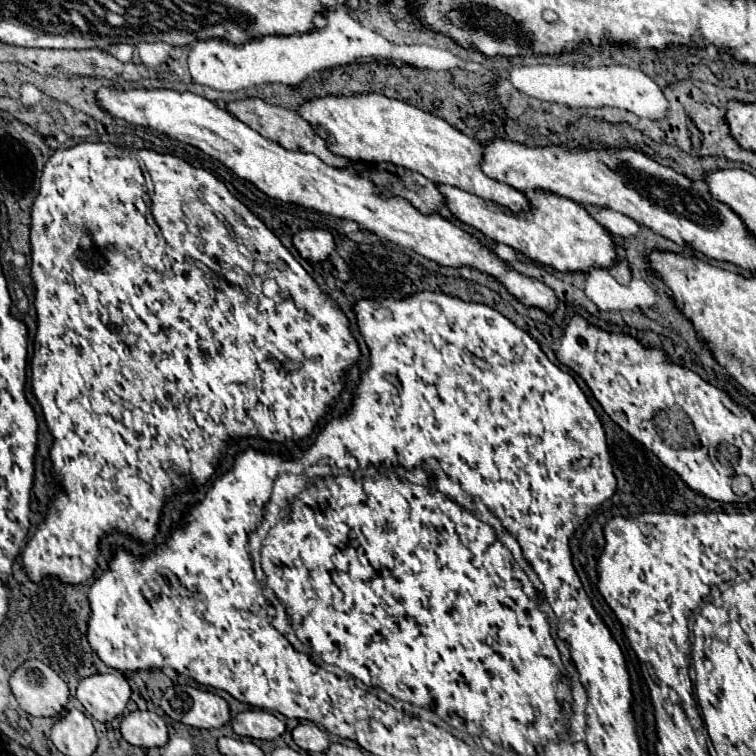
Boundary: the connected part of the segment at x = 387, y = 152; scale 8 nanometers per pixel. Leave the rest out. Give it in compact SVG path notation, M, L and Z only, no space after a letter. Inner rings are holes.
M350 94L350 96L322 96L304 102L298 114L310 122L320 138L328 144L328 150L336 156L366 160L366 162L392 162L408 170L420 172L432 182L456 186L472 192L484 200L500 206L520 210L526 208L526 196L498 180L488 178L480 170L482 146L468 140L462 132L452 128L446 120L424 112L408 102L392 100L384 94Z

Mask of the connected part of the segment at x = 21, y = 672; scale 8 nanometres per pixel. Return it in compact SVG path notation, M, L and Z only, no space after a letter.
M26 660L10 676L10 688L20 708L32 716L60 716L68 702L66 682L40 660Z

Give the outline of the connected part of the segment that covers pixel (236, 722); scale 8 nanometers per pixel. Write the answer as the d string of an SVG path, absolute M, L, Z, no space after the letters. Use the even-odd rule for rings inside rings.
M246 710L232 718L232 728L238 736L276 740L284 734L284 722L266 710Z

